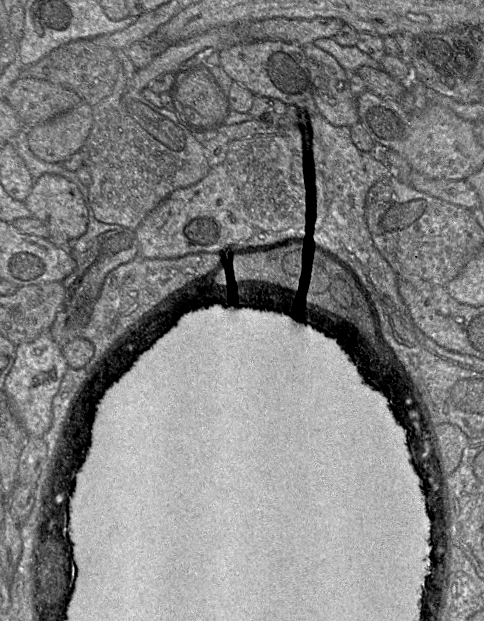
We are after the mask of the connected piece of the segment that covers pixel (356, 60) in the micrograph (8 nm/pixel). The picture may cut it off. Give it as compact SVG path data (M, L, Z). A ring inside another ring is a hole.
M319 38L313 44L332 55L348 73L355 73L360 67L382 69L382 64L374 60L357 46L342 46L334 38Z

